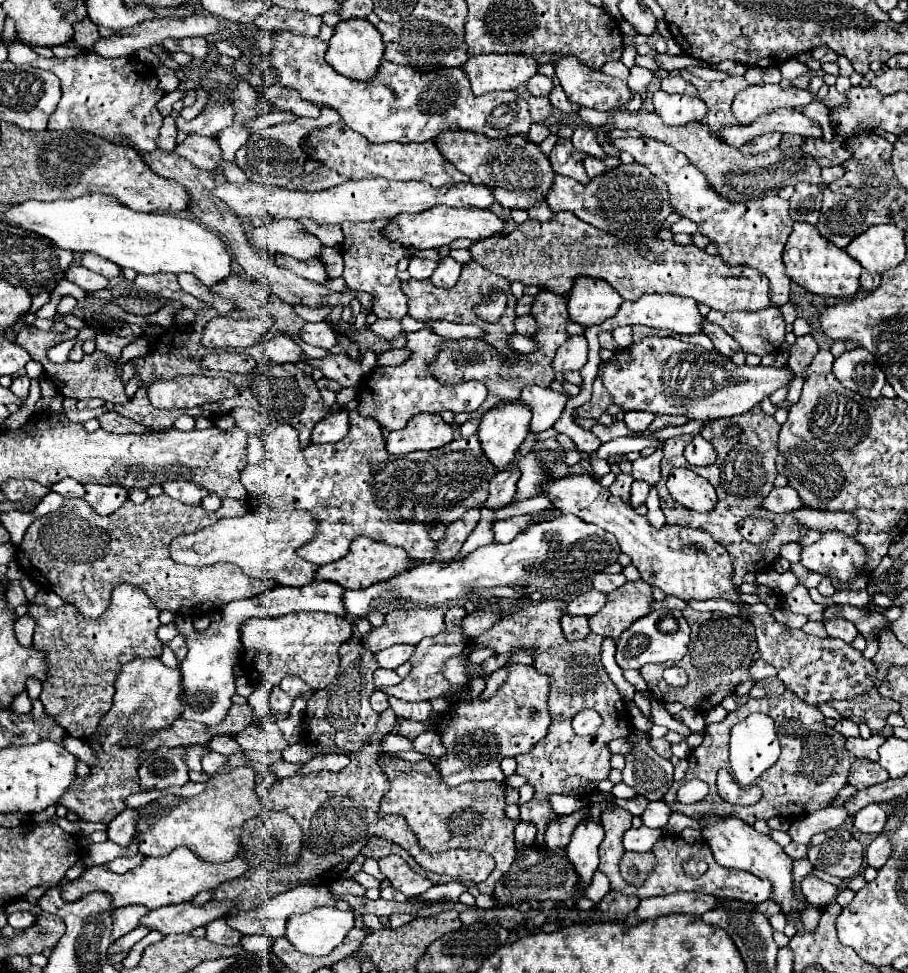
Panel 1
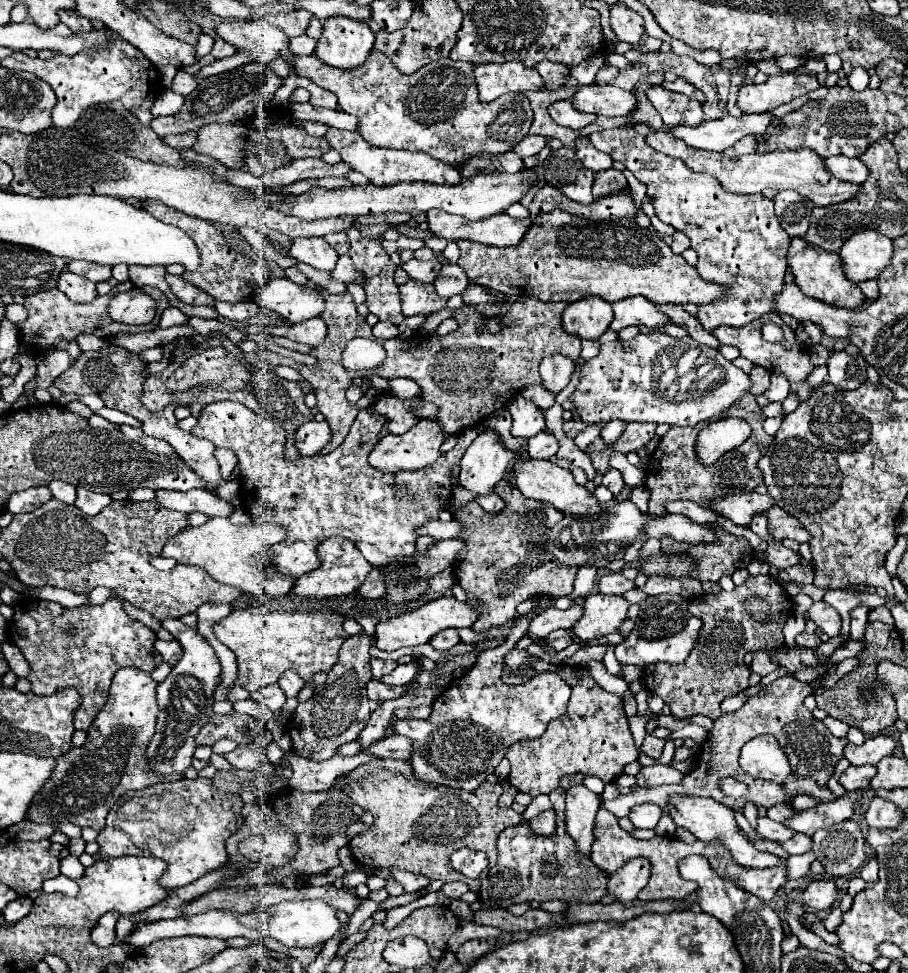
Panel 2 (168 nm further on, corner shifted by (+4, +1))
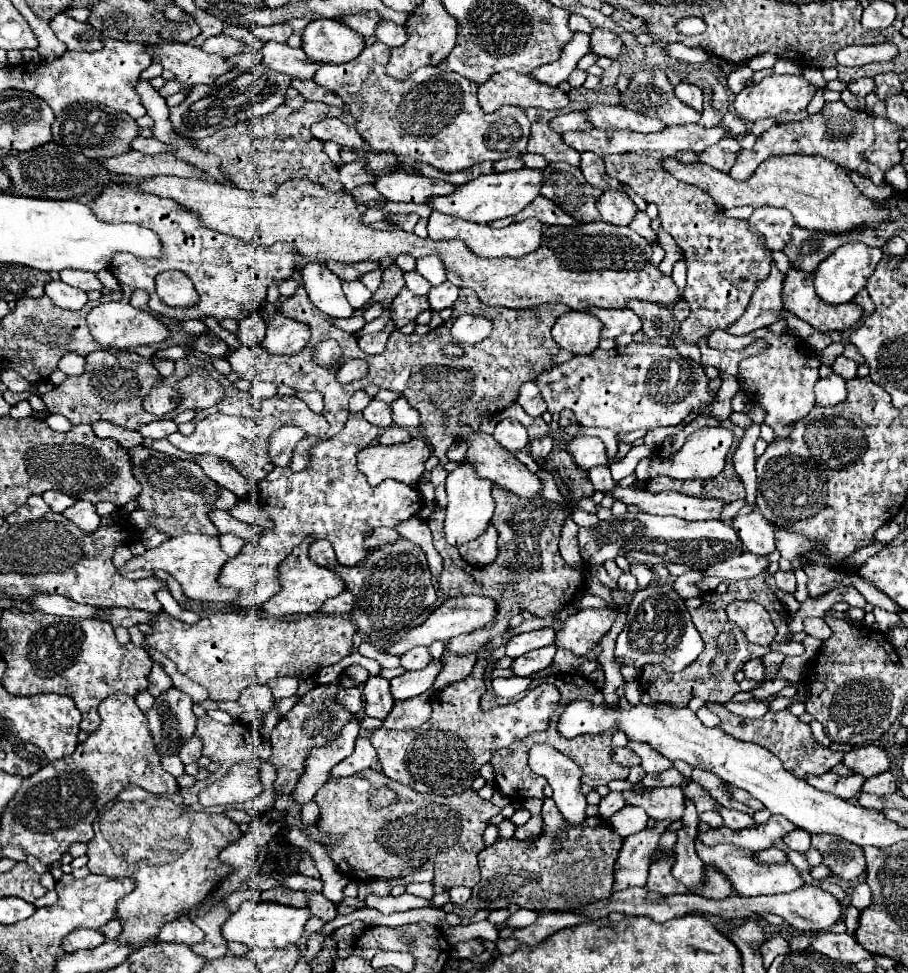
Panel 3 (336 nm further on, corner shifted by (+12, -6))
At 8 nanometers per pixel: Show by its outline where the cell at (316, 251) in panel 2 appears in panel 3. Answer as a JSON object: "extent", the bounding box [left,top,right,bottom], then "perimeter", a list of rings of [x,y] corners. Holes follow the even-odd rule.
{"extent":[301,265,355,319],"perimeter":[[[305,265],[301,269],[301,279],[305,283],[311,303],[329,317],[349,319],[355,315],[355,309],[347,303],[341,281],[325,265]]]}

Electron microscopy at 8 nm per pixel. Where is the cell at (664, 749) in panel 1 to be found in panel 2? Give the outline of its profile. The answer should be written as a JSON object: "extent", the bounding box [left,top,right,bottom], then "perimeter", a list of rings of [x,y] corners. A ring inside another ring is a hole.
{"extent":[641,736,665,760],"perimeter":[[[647,736],[645,742],[643,742],[643,746],[641,746],[641,750],[643,750],[647,756],[651,756],[651,758],[657,760],[657,758],[661,756],[661,752],[663,752],[663,746],[665,746],[665,740],[655,738],[655,736]]]}

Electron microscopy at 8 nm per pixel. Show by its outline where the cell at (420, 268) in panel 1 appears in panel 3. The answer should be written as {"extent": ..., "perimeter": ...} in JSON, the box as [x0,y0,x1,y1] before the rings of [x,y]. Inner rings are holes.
{"extent":[405,271,431,295],"perimeter":[[[417,271],[405,273],[405,287],[409,291],[413,291],[415,295],[427,295],[429,289],[431,289],[431,285],[427,285],[427,281]]]}

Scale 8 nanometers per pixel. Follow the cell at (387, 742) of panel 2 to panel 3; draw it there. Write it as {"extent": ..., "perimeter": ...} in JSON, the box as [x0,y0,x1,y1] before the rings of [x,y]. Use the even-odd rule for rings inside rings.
{"extent":[331,737,377,777],"perimeter":[[[357,737],[355,751],[347,761],[341,761],[331,769],[331,777],[347,777],[353,773],[359,773],[363,769],[371,769],[377,765],[377,753],[367,737]]]}

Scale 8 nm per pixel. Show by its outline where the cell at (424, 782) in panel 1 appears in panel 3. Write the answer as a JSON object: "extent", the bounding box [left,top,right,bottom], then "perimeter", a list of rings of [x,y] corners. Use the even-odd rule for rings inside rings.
{"extent":[313,769,501,889],"perimeter":[[[373,769],[361,771],[361,773],[351,775],[351,777],[329,779],[329,781],[315,793],[313,801],[319,805],[319,811],[321,811],[321,813],[319,813],[319,819],[317,819],[317,829],[319,829],[321,833],[331,835],[331,837],[341,835],[341,839],[339,839],[339,841],[333,841],[329,847],[327,847],[327,843],[323,843],[323,845],[325,845],[325,849],[327,849],[329,857],[335,861],[337,869],[339,869],[347,879],[351,879],[351,881],[367,881],[367,879],[373,879],[373,877],[375,877],[375,879],[393,879],[393,877],[405,875],[405,873],[411,871],[411,869],[417,869],[417,867],[425,865],[427,861],[433,861],[433,865],[435,865],[435,879],[433,879],[433,885],[439,885],[439,887],[443,887],[443,889],[451,889],[451,887],[457,887],[457,885],[475,887],[475,885],[479,883],[480,869],[477,867],[477,855],[479,855],[479,851],[483,849],[483,831],[485,831],[485,827],[487,827],[487,821],[489,821],[493,815],[497,815],[497,813],[501,811],[501,809],[495,807],[491,801],[481,799],[473,789],[467,789],[465,793],[459,793],[459,795],[453,795],[453,797],[439,797],[439,795],[429,795],[429,793],[417,793],[417,791],[413,791],[411,787],[397,783],[397,781],[391,781],[391,779],[387,779],[383,773],[373,771]],[[379,787],[389,787],[389,789],[393,789],[393,791],[397,793],[397,797],[399,797],[399,803],[389,805],[389,807],[381,807],[381,809],[373,809],[373,807],[369,805],[369,797],[371,797],[371,793],[377,791]]]}

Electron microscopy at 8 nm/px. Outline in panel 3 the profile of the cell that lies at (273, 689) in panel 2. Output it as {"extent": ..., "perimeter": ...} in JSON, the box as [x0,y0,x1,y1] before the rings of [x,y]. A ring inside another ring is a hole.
{"extent":[237,685,275,711],"perimeter":[[[261,685],[261,687],[247,687],[241,691],[237,703],[245,709],[245,711],[269,711],[275,703],[273,695],[271,695],[271,689],[267,685]]]}

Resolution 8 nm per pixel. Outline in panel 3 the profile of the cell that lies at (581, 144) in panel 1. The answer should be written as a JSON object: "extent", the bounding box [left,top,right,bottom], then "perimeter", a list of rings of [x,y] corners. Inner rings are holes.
{"extent":[581,153,623,191],"perimeter":[[[583,153],[581,155],[581,173],[585,175],[585,179],[593,187],[599,187],[603,191],[607,191],[607,189],[609,191],[623,191],[623,183],[605,173],[603,159],[597,157],[595,153]]]}

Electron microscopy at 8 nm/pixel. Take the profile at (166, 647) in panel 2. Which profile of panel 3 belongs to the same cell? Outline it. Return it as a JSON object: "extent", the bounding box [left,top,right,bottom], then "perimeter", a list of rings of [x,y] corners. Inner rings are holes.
{"extent":[149,665,171,697],"perimeter":[[[153,665],[153,669],[151,669],[151,677],[149,677],[149,693],[153,695],[153,697],[159,697],[161,693],[165,693],[165,691],[169,691],[171,689],[171,677],[163,671],[163,667],[161,665]]]}

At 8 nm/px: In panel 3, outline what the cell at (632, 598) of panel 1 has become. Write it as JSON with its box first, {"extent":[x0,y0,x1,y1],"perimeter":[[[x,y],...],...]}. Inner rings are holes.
{"extent":[555,609,617,657],"perimeter":[[[581,609],[575,617],[569,617],[563,623],[555,645],[559,649],[571,651],[575,657],[585,657],[611,629],[615,617],[617,611],[613,609]]]}

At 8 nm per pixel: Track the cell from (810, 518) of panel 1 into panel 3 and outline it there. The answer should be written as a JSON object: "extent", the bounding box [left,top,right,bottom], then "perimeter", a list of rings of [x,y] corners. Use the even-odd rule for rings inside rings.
{"extent":[731,509,775,555],"perimeter":[[[755,509],[753,513],[731,519],[733,529],[739,533],[745,549],[755,555],[767,555],[775,551],[773,525]]]}

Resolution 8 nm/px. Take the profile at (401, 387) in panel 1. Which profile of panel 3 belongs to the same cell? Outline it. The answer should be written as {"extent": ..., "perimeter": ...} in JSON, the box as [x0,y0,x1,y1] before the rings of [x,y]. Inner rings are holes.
{"extent":[379,425,411,445],"perimeter":[[[397,425],[385,429],[383,435],[379,437],[381,445],[395,445],[395,443],[407,443],[407,441],[411,441],[409,431],[403,429],[403,427],[397,427]]]}

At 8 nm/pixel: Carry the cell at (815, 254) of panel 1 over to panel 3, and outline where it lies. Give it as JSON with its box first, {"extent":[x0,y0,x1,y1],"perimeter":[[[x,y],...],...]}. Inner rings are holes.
{"extent":[783,269,863,333],"perimeter":[[[789,269],[783,285],[783,307],[809,323],[821,333],[851,329],[863,317],[863,307],[849,301],[847,305],[823,305],[815,297],[809,273]]]}

